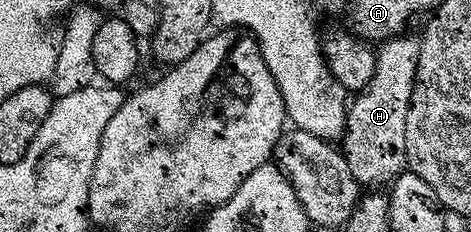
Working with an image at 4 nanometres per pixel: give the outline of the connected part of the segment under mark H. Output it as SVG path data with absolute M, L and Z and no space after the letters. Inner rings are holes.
M403 34L389 38L376 50L374 76L366 89L351 99L348 107L342 139L344 165L351 181L361 187L368 186L364 188L379 187L376 186L379 182L391 183L393 178L406 170L406 114L412 99L417 58L420 55L419 39L408 37Z

